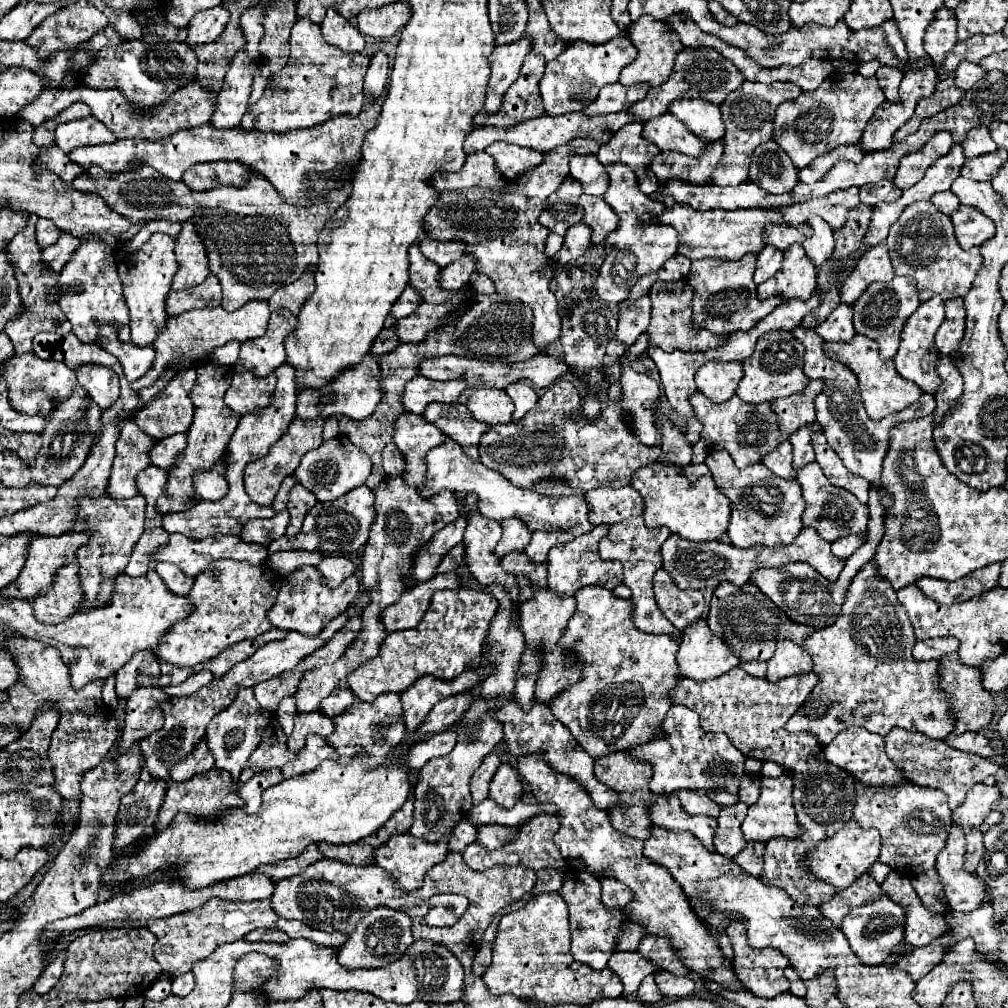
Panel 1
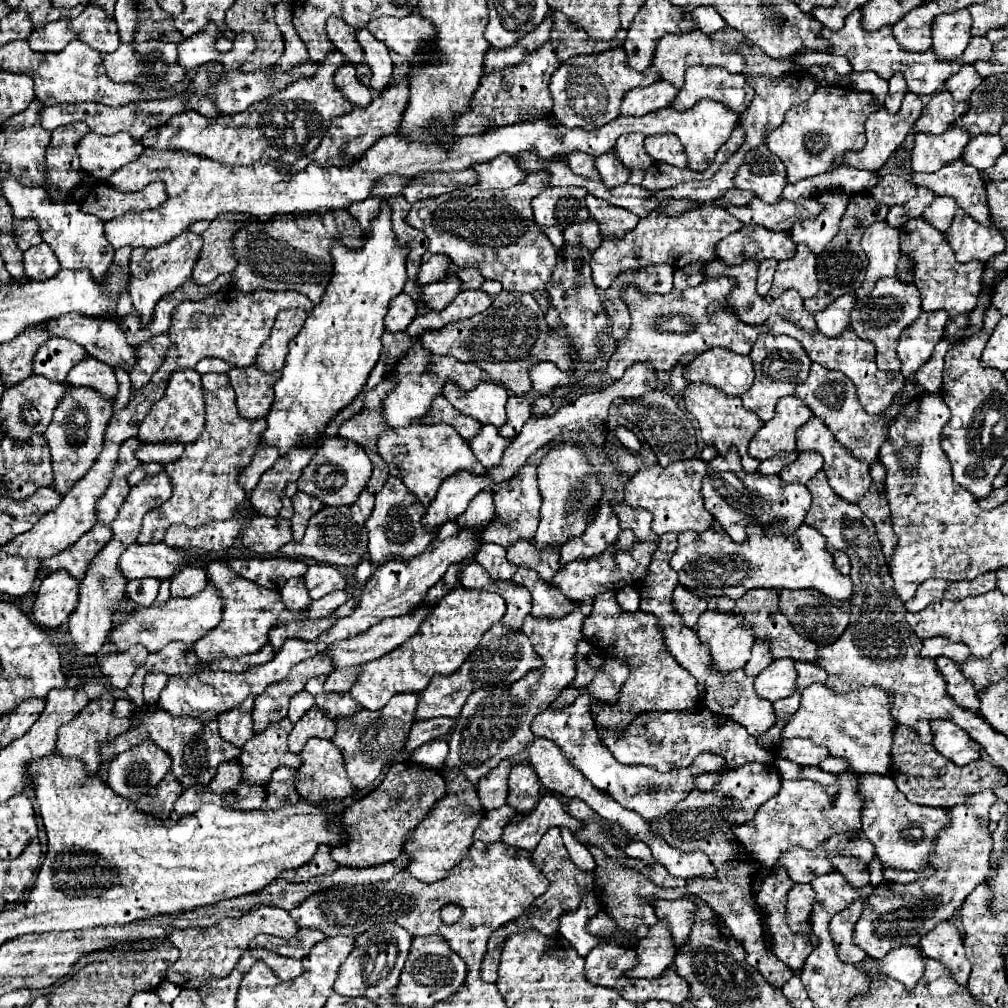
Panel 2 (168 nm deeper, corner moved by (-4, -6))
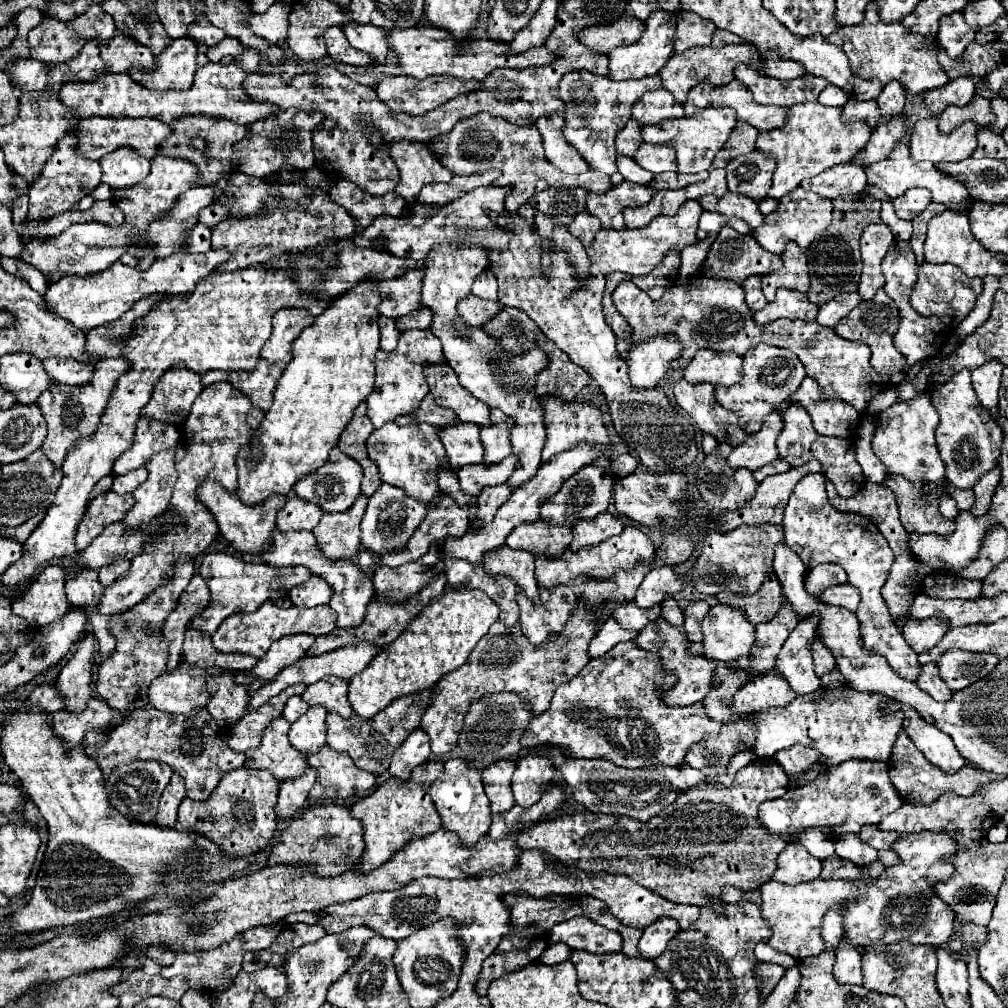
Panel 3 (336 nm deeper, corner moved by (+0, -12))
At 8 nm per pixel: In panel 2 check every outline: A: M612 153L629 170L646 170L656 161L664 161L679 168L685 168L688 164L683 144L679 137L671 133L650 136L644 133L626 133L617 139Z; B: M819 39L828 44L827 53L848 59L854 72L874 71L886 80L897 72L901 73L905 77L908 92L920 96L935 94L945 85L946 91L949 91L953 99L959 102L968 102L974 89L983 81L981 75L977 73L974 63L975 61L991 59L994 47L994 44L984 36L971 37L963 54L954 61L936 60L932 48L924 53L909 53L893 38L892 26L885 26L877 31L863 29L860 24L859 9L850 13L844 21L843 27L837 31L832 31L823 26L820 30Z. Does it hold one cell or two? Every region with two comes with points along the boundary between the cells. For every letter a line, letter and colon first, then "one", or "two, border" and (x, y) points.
A: two, border (646, 136), (643, 139), (643, 148), (654, 161)
B: two, border (973, 64), (964, 64), (945, 82), (946, 85)

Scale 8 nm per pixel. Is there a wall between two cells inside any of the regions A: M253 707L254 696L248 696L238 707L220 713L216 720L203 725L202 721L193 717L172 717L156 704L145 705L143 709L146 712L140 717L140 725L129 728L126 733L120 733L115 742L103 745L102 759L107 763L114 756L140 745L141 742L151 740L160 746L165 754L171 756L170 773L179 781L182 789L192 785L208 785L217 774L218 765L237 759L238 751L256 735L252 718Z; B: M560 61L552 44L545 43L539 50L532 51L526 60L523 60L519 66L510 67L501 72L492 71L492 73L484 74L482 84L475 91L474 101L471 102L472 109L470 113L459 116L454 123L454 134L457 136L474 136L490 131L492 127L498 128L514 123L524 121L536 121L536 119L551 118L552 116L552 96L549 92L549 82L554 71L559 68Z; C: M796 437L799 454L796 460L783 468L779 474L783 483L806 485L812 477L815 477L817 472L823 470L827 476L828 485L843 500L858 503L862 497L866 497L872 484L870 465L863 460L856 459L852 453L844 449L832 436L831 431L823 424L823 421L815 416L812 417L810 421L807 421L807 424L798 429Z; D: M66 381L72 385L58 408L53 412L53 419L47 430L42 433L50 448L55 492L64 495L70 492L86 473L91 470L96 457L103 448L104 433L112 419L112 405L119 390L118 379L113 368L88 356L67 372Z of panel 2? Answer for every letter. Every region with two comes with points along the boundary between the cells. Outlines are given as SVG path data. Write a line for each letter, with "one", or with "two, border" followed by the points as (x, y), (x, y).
A: two, border (216, 720), (215, 723), (219, 735), (233, 745), (237, 751)
B: one
C: two, border (798, 451), (806, 449), (817, 452), (823, 459), (822, 469)
D: two, border (72, 387), (87, 386), (100, 396), (113, 400)

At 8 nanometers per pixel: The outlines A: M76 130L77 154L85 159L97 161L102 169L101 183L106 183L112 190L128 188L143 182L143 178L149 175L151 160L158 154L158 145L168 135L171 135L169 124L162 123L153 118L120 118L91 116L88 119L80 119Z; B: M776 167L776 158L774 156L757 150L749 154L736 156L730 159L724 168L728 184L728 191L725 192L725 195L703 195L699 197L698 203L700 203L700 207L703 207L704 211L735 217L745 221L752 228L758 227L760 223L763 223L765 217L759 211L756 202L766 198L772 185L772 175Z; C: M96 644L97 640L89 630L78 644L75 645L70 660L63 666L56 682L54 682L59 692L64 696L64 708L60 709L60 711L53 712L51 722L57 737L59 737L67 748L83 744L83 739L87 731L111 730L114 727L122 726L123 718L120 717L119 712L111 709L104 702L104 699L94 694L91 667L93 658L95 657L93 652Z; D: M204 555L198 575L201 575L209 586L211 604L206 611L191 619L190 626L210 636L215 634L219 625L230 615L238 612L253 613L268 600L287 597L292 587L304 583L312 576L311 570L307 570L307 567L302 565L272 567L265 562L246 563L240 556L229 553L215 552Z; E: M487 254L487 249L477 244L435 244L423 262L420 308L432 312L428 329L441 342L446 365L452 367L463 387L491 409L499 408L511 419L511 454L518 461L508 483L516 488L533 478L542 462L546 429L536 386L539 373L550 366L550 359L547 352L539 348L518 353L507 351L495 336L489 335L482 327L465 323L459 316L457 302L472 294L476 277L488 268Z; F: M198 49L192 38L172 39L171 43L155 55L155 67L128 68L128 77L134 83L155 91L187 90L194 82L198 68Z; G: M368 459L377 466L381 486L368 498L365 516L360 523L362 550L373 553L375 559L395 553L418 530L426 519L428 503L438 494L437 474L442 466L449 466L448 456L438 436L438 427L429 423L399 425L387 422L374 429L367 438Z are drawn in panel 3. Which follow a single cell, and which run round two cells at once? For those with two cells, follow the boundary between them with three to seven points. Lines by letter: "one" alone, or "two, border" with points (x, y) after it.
A: two, border (151, 159), (121, 146), (105, 154), (97, 161)
B: two, border (728, 190), (746, 194), (755, 202)
C: two, border (94, 694), (86, 702), (86, 707), (83, 710), (75, 712), (67, 711), (63, 708)
D: one
E: one
F: one
G: two, border (382, 483), (387, 482), (398, 486), (411, 497), (427, 504)

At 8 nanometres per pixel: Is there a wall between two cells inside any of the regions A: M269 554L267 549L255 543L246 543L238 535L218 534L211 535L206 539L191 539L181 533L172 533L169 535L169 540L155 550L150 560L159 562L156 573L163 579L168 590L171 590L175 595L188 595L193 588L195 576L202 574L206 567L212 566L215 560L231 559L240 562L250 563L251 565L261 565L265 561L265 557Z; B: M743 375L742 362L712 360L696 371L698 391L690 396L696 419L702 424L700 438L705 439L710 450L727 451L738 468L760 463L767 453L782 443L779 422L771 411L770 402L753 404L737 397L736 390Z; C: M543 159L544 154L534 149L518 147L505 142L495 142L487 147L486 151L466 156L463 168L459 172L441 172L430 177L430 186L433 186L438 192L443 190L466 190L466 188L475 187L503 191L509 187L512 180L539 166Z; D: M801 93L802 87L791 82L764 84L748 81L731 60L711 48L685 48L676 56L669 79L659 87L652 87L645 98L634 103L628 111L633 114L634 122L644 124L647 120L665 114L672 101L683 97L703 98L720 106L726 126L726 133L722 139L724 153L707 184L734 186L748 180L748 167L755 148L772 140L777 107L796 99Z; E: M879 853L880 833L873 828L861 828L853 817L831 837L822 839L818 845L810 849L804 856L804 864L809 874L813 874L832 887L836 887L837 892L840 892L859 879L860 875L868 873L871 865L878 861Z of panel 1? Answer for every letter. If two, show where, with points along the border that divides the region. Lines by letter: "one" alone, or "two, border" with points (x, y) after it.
A: two, border (159, 562), (170, 562), (185, 574), (193, 577)
B: two, border (698, 391), (700, 390), (711, 401), (717, 403), (726, 401), (736, 394)
C: two, border (485, 152), (492, 158), (496, 170), (510, 181)
D: two, border (746, 80), (733, 90), (722, 101), (720, 106)
E: one

